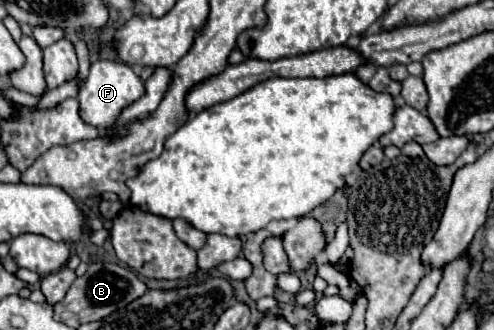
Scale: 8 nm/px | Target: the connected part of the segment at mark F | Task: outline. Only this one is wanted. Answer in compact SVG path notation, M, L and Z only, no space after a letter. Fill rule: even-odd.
M94 61L90 65L90 75L78 93L80 117L88 125L94 125L98 131L106 131L118 121L122 109L138 101L142 95L144 95L144 83L132 71L130 65L120 63L120 61Z

